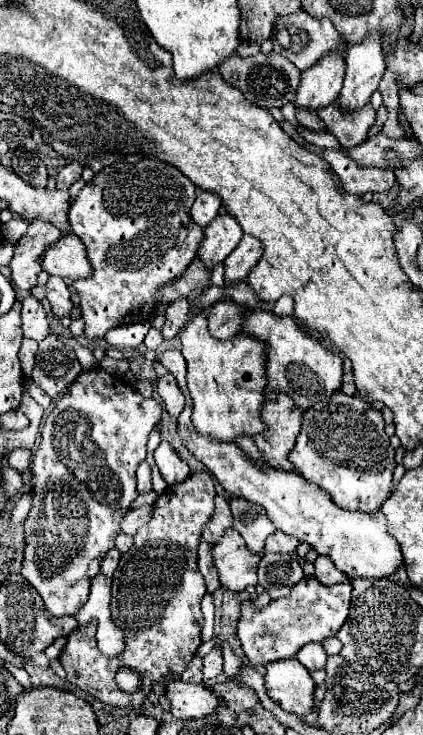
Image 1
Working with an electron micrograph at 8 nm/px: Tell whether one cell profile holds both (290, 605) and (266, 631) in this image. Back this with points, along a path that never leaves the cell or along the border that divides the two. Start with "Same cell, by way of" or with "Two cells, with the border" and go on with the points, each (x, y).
Same cell, by way of (268, 631)

